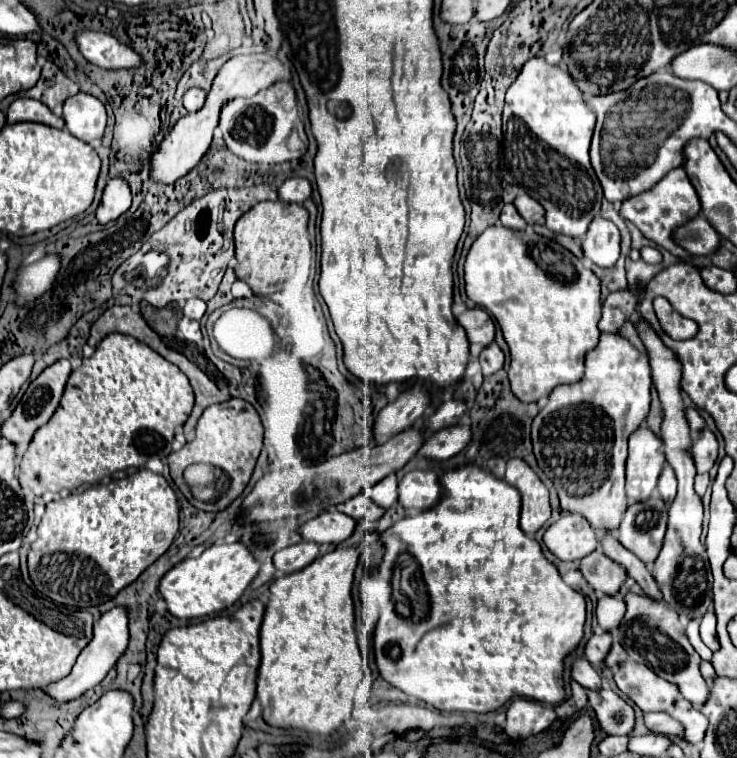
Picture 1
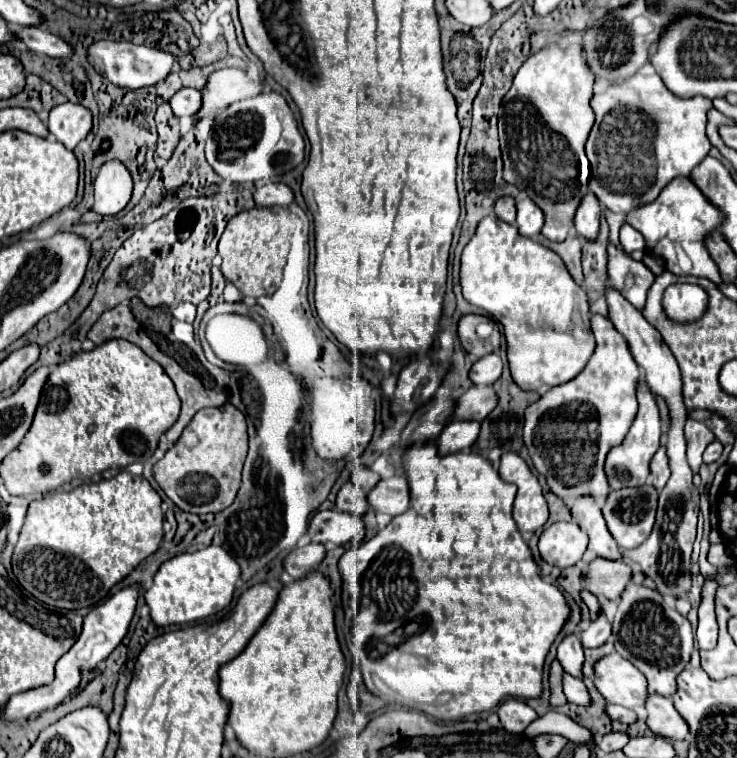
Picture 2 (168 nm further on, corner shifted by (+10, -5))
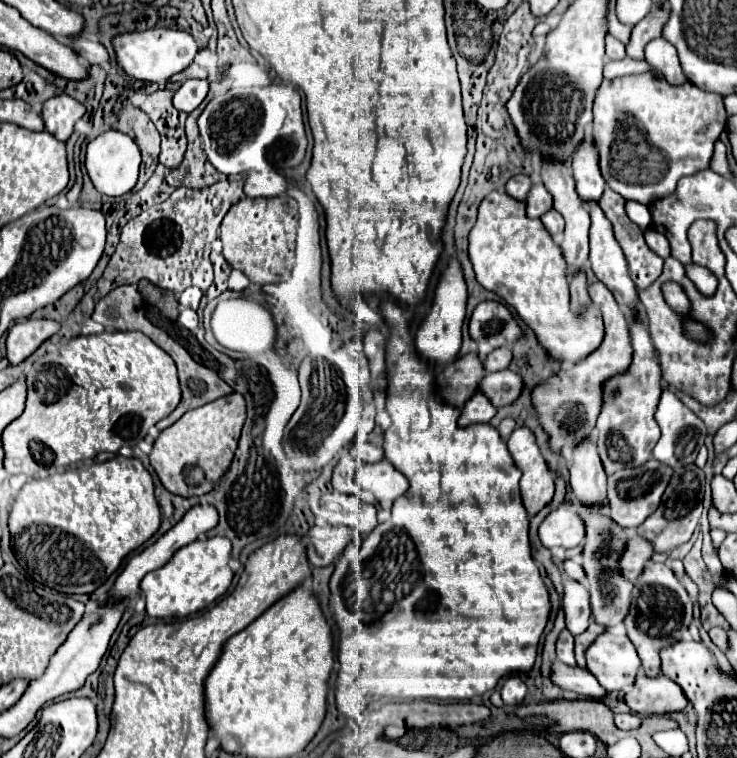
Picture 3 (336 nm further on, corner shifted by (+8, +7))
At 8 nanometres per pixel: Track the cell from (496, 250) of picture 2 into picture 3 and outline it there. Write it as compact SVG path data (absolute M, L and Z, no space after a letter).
M502 191L490 193L480 203L478 221L470 231L468 253L478 283L502 297L504 303L512 305L554 359L576 363L600 347L604 339L600 309L588 307L582 315L570 311L562 249L552 241L540 219L530 219L526 215L524 201Z

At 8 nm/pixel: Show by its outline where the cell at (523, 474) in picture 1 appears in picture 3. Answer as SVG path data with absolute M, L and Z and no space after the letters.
M518 427L508 439L508 451L512 453L518 469L522 471L520 491L522 501L530 517L534 517L554 495L554 479L548 463L544 461L536 437L528 427Z

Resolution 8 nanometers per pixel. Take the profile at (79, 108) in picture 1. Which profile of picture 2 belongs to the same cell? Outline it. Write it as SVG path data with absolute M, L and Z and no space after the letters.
M62 103L50 111L48 129L56 141L74 149L92 131L92 113L80 103Z

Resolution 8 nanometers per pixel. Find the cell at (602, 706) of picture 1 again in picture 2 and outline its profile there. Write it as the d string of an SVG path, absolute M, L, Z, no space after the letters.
M564 673L564 695L568 697L570 703L578 703L582 707L588 707L592 703L586 685L580 679L572 679L572 675L566 673Z

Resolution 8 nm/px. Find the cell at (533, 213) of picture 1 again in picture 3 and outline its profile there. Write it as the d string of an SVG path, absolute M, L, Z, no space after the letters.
M536 181L536 183L534 183L534 187L530 189L530 195L528 195L526 203L528 203L526 213L528 213L530 217L540 217L540 215L544 215L546 211L552 209L550 193L546 191L546 187L544 187L542 181Z

